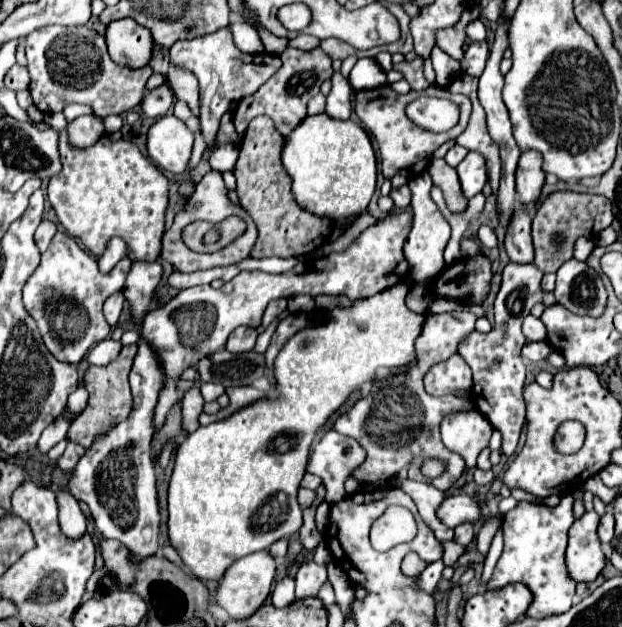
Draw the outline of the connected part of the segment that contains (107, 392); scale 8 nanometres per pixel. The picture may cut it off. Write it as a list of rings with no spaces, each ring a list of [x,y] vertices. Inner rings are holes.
[[[136,345],[122,347],[120,355],[112,363],[108,363],[106,367],[88,367],[88,371],[84,375],[84,385],[86,385],[90,397],[88,397],[86,409],[72,423],[72,429],[68,429],[68,439],[72,443],[78,443],[84,449],[90,449],[96,437],[100,437],[104,431],[108,433],[108,429],[116,427],[120,421],[124,421],[128,417],[128,413],[132,409],[132,395],[130,395],[130,385],[128,385],[128,373],[130,373],[136,349],[138,349]]]

